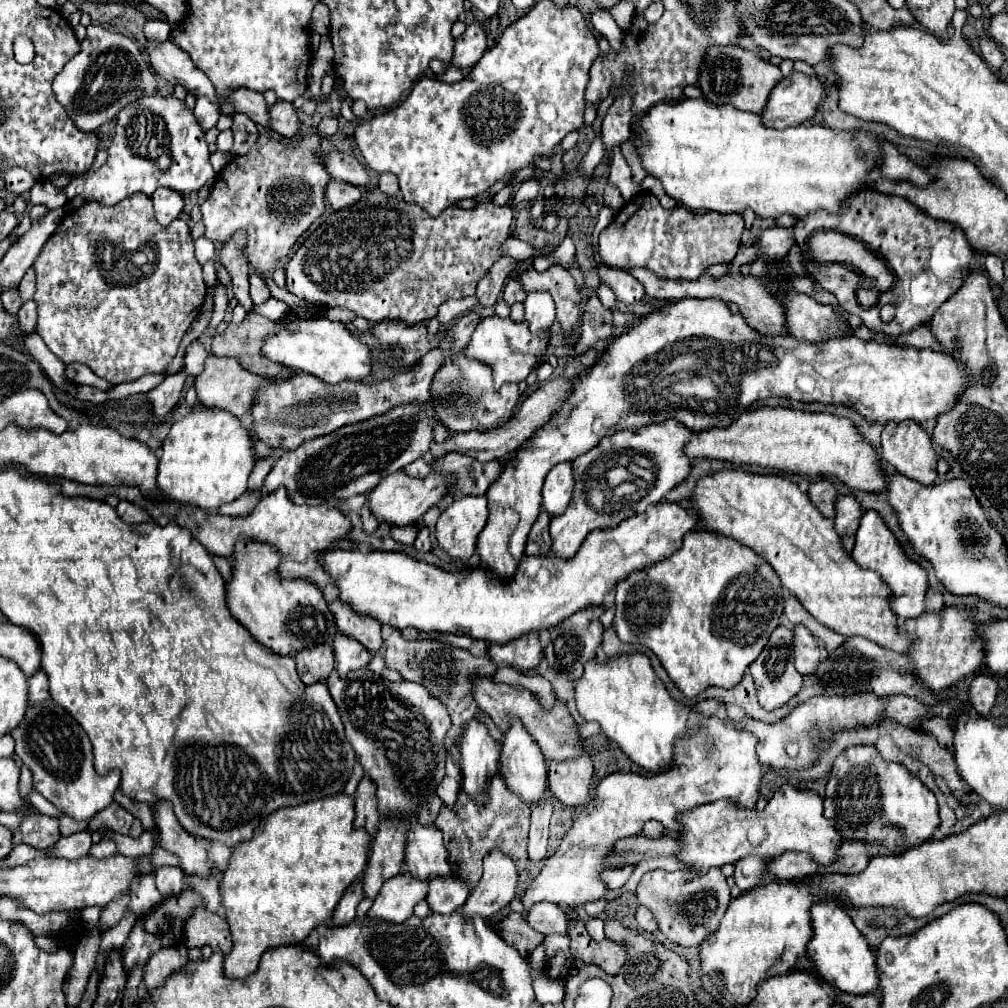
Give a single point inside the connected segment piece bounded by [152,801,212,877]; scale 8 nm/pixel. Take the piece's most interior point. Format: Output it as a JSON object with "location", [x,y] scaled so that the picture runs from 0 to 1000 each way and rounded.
{"location":[191,844]}

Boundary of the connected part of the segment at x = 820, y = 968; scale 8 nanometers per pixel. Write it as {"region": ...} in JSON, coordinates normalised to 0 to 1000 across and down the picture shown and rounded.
{"region":[[[813,892],[804,900],[806,914],[806,932],[800,938],[800,945],[808,955],[810,967],[817,975],[825,975],[831,983],[857,987],[869,983],[869,951],[861,939],[859,930],[847,920],[845,912],[839,908],[835,900],[831,900],[825,892]]]}

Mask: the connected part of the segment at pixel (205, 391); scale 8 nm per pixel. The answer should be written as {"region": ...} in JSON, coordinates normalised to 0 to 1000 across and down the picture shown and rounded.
{"region":[[[208,352],[202,362],[202,368],[192,376],[192,384],[196,390],[196,400],[200,404],[222,406],[222,408],[234,412],[244,424],[250,424],[250,414],[248,414],[250,394],[252,394],[254,386],[260,382],[260,378],[266,378],[266,376],[268,374],[260,374],[260,372],[252,372],[252,370],[242,368],[242,364],[236,362],[236,358]]]}

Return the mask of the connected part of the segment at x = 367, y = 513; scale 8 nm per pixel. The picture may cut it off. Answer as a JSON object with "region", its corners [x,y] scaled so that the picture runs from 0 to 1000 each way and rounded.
{"region":[[[361,501],[361,503],[359,503],[357,511],[359,511],[359,521],[361,521],[361,527],[363,527],[363,529],[369,529],[369,527],[375,523],[375,517],[373,517],[373,513],[369,511],[369,507],[365,505],[365,501]]]}

